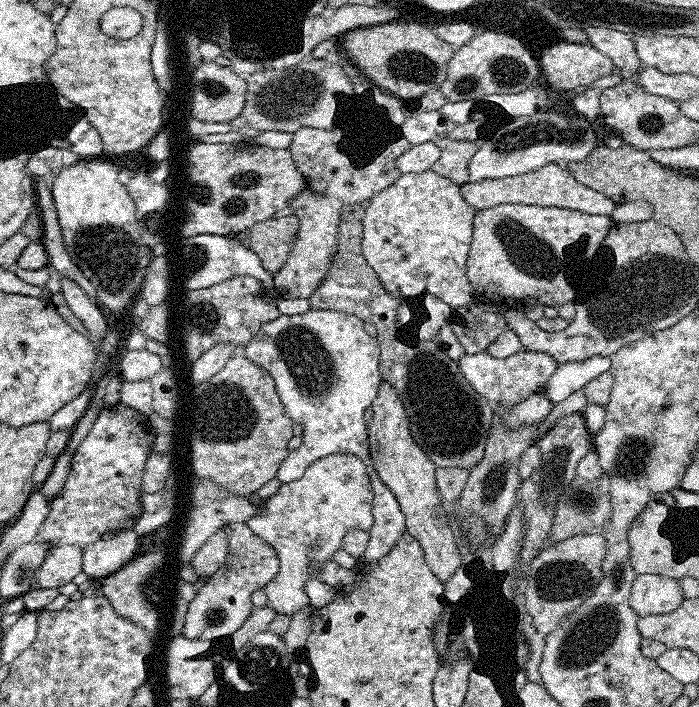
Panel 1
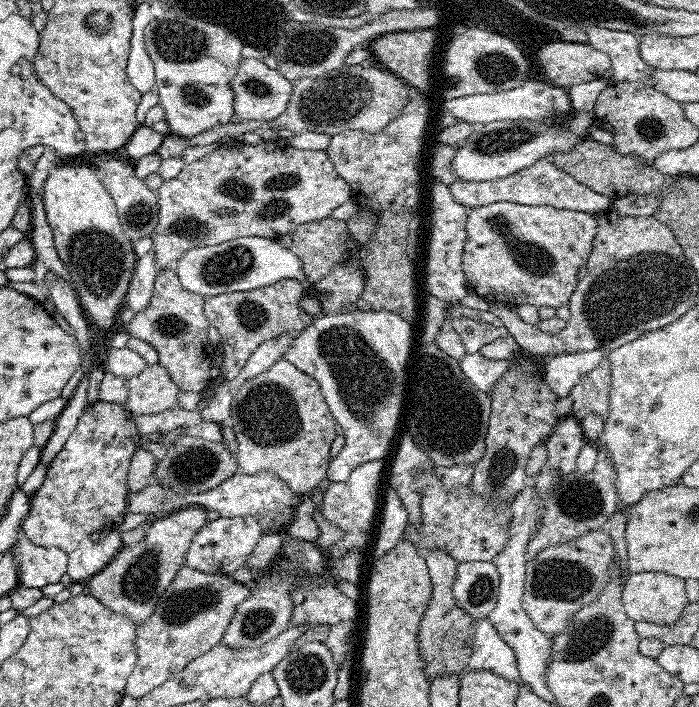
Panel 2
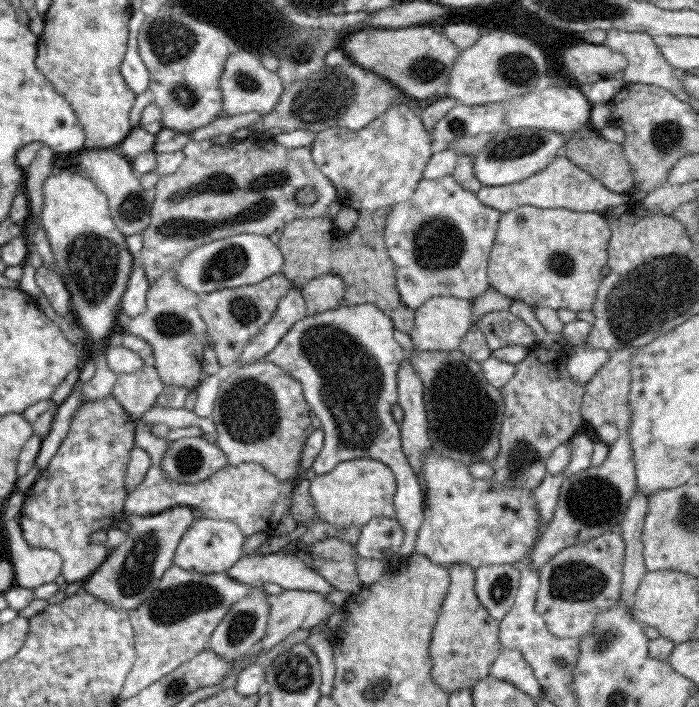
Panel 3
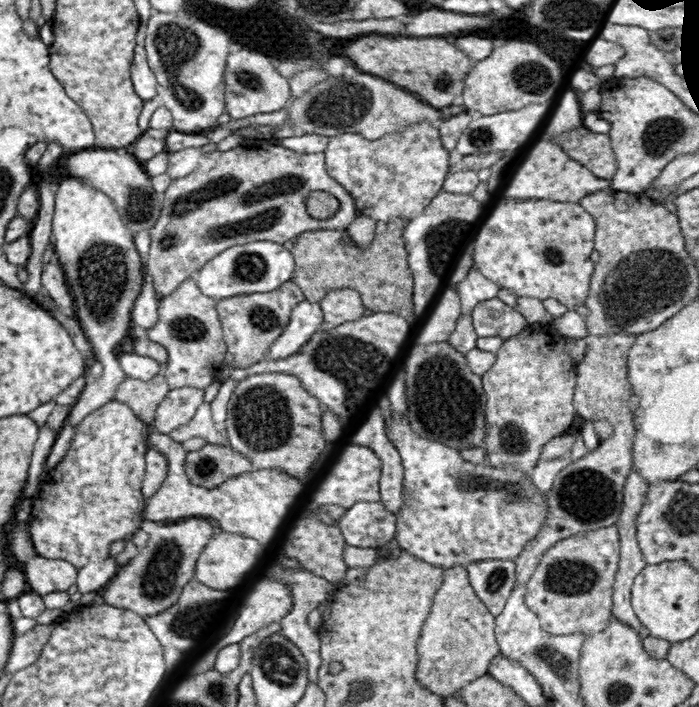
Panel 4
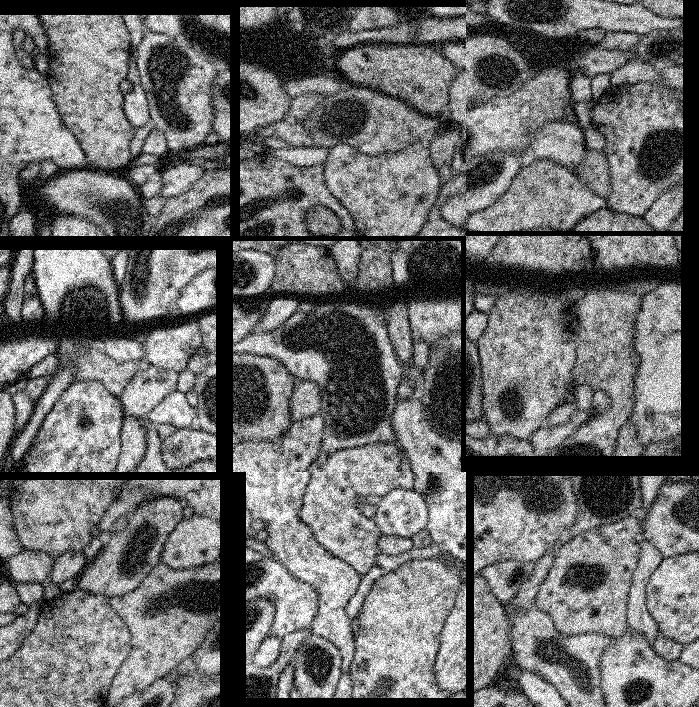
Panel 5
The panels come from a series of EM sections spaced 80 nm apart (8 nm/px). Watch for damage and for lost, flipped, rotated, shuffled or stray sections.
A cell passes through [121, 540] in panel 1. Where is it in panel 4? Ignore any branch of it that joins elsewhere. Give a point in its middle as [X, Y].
[94, 575]

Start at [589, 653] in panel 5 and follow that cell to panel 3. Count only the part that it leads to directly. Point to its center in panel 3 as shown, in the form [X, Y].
[552, 660]

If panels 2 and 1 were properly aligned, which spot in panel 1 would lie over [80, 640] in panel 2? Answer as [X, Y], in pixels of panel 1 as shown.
[95, 640]

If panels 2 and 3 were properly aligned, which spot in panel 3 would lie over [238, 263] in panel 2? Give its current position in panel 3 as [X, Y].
[227, 262]

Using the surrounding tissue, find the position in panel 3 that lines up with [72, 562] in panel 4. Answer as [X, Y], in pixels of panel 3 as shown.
[60, 554]

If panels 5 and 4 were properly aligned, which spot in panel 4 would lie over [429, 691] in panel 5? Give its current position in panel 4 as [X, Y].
[408, 700]

